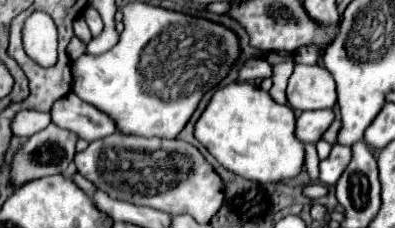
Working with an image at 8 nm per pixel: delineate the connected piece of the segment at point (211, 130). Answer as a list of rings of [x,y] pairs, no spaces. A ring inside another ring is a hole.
[[[234,82],[216,90],[196,122],[194,136],[226,170],[258,184],[296,178],[306,162],[306,144],[296,136],[294,110],[274,102],[268,92],[252,82]]]

